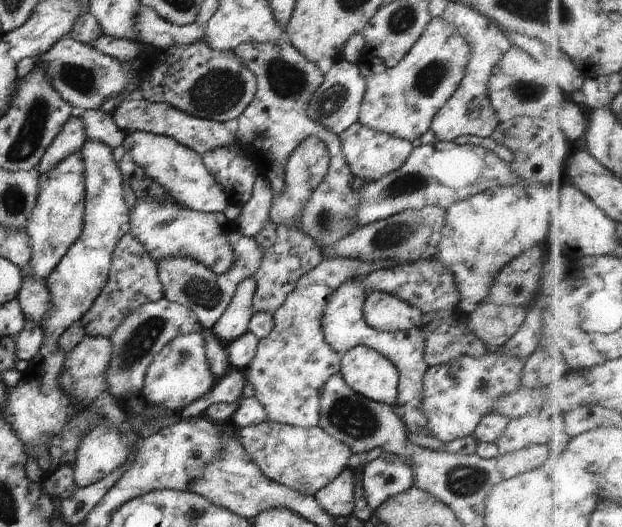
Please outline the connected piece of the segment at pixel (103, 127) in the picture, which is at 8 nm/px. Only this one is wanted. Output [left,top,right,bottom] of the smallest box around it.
[79,110,127,149]

